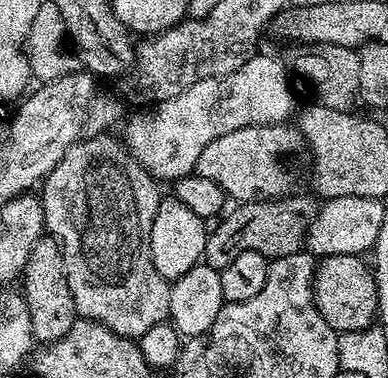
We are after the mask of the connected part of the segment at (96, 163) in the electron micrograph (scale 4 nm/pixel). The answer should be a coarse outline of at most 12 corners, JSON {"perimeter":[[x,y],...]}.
{"perimeter":[[118,136],[43,178],[76,314],[138,339],[171,315],[161,185]]}

